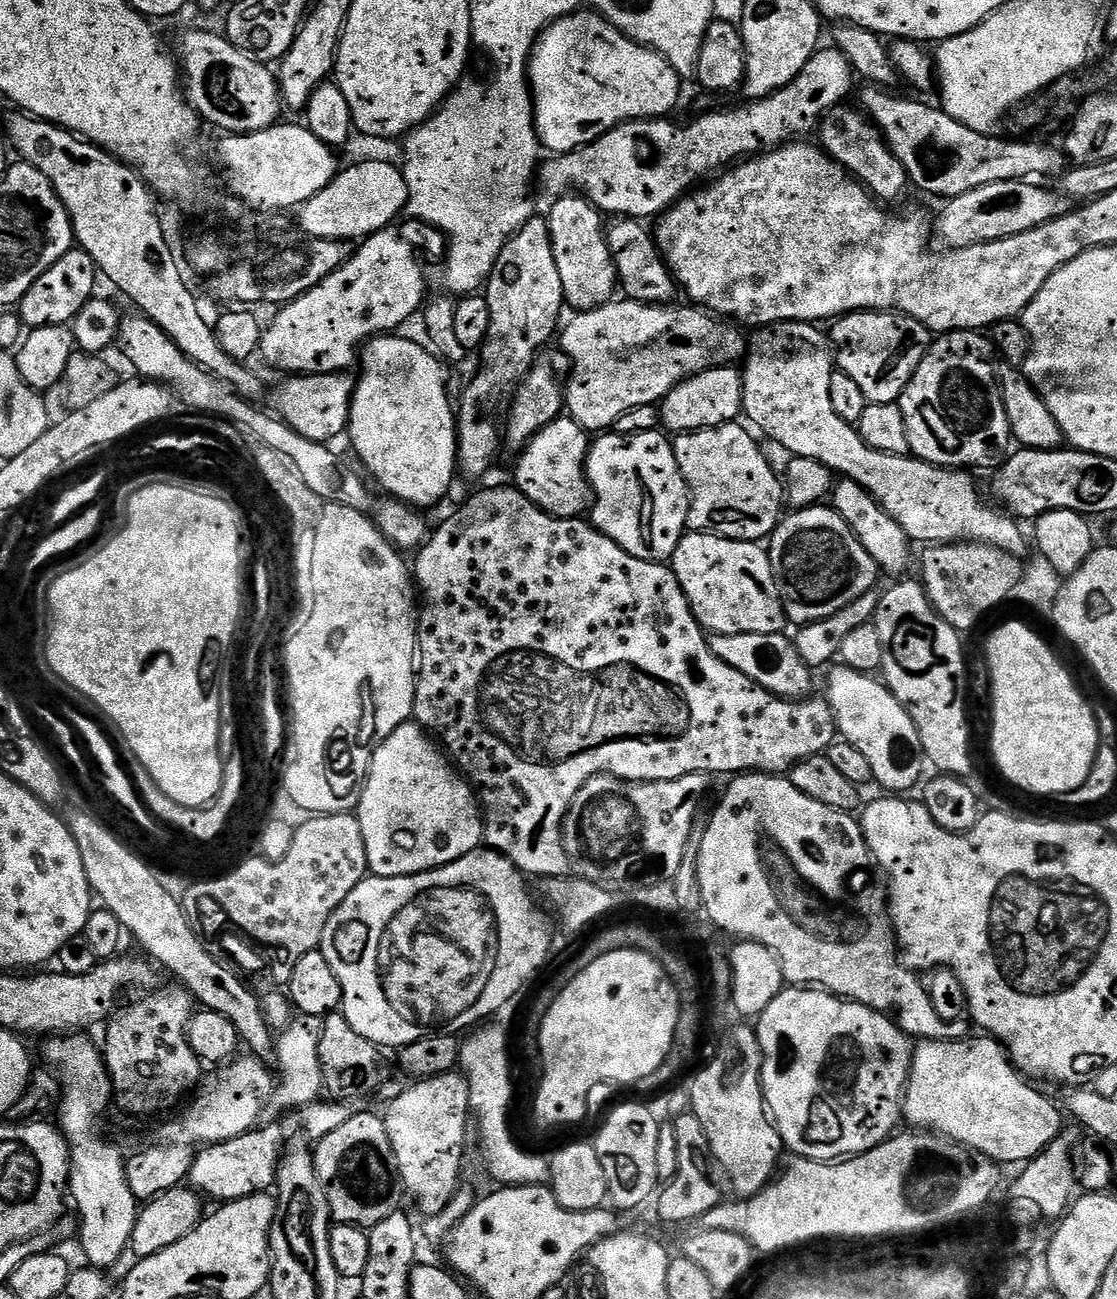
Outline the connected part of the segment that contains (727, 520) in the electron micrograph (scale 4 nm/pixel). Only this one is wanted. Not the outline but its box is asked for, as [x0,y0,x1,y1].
[672,422,786,542]

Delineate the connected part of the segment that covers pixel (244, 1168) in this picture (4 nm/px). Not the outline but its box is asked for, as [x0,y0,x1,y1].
[188,1123,286,1202]

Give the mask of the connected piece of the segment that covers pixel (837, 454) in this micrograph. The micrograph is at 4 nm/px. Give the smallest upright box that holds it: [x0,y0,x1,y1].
[742,322,1024,557]

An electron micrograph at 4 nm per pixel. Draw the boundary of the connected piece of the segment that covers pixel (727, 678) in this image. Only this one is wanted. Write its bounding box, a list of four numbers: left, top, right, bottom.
[412,486,837,878]

